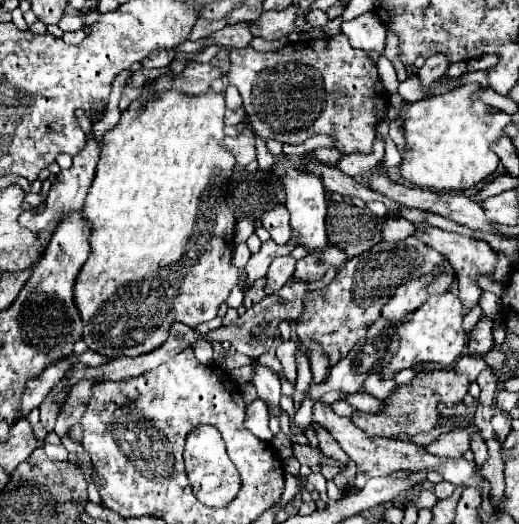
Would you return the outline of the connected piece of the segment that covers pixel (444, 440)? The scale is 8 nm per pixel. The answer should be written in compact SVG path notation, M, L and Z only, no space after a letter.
M475 424L449 432L449 434L441 434L435 442L431 442L425 450L433 456L445 456L445 458L459 458L469 450L469 440L471 434L475 434L477 428Z

